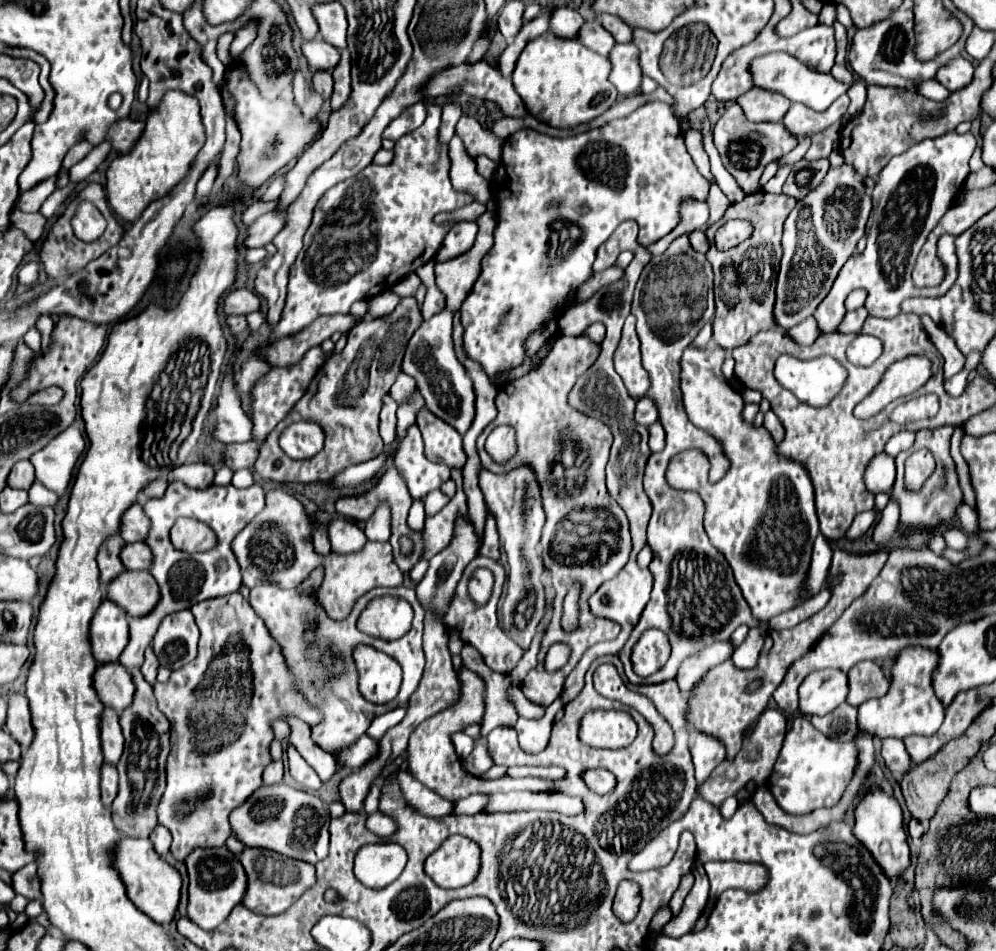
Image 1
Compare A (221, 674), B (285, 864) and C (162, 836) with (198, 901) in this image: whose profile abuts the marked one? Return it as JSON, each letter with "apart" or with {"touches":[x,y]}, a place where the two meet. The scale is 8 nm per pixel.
{"A":{"touches":[204,848]},"B":{"touches":[246,876]},"C":"apart"}

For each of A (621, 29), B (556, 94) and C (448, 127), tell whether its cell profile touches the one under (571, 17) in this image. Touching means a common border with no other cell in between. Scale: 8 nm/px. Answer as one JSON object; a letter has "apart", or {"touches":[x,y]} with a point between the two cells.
{"A":"apart","B":{"touches":[562,36]},"C":"apart"}

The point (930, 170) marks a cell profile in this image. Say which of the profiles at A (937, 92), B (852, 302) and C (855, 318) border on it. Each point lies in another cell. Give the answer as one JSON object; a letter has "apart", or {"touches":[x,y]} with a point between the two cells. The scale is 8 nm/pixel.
{"A":"apart","B":{"touches":[850,293]},"C":{"touches":[841,320]}}

